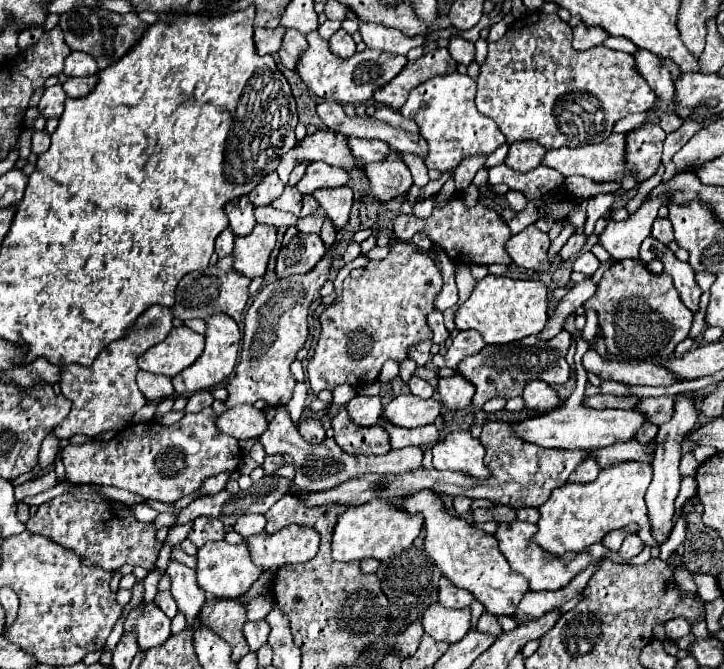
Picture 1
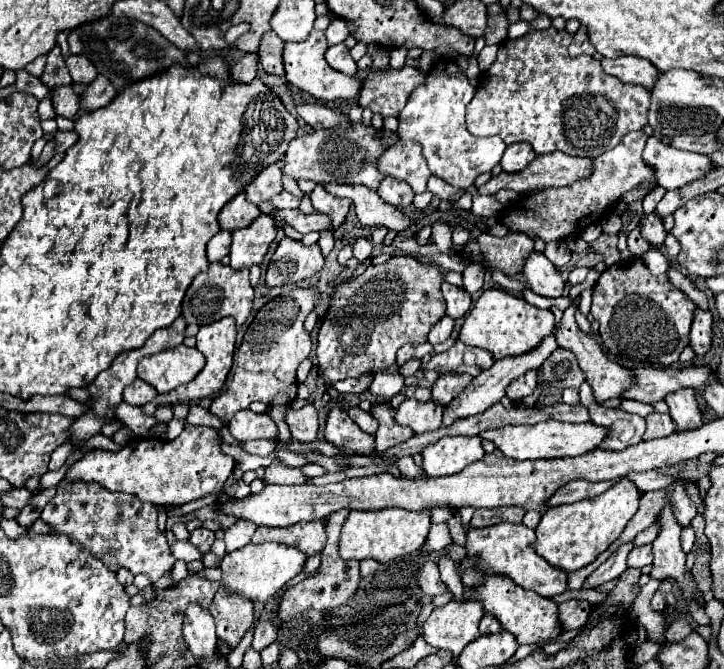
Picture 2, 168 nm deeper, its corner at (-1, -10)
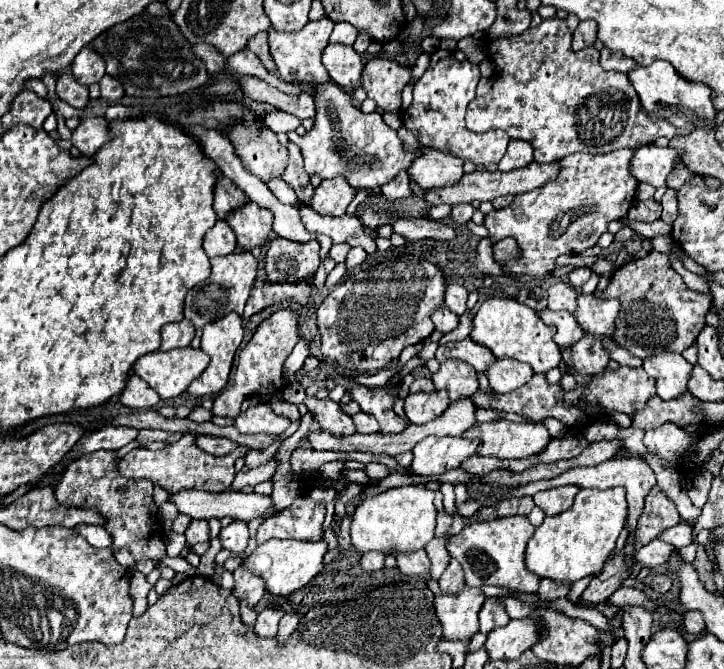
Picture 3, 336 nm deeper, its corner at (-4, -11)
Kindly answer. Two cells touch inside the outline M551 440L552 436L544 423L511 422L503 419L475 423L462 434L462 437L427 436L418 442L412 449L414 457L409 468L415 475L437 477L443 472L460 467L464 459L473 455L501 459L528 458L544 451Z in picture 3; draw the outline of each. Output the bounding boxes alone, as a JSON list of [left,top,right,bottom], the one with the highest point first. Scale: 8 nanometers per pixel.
[[462,419,552,459],[411,436,479,477]]

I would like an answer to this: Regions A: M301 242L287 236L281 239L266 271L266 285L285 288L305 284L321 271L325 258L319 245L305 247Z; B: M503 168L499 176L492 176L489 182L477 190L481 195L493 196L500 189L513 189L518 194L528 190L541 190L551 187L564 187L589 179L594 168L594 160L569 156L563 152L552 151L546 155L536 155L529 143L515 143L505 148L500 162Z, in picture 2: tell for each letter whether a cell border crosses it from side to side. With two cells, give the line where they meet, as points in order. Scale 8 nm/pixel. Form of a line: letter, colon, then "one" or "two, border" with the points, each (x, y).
A: one
B: two, border (538, 155), (519, 172), (503, 172)

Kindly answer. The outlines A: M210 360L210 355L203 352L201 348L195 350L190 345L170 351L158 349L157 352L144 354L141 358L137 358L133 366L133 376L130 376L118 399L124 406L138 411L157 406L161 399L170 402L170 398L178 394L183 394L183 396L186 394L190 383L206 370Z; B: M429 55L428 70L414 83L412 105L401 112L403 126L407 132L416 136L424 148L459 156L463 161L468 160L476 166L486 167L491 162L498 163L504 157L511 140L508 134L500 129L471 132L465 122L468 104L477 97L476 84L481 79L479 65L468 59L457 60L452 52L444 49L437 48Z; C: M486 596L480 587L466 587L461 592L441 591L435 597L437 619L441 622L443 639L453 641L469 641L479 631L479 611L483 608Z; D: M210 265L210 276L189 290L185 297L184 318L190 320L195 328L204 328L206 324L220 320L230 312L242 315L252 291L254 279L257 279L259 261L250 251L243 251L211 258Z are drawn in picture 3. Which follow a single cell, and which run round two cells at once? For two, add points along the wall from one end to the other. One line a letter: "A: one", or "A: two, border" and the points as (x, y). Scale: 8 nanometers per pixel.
A: two, border (133, 373), (139, 375), (161, 398)
B: one
C: one
D: one

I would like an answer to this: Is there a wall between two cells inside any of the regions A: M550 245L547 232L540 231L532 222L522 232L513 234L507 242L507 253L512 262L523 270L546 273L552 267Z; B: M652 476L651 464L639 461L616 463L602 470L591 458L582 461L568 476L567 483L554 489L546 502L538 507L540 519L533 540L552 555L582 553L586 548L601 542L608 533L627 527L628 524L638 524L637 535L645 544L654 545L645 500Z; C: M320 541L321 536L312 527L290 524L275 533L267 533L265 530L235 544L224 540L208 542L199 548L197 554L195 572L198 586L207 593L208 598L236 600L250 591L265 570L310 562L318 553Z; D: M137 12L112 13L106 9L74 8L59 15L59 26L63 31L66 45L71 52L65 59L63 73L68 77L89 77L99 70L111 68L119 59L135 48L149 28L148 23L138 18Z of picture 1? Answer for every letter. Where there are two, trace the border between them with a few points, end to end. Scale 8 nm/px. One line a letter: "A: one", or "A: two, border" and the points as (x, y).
A: one
B: two, border (601, 470), (591, 482), (567, 482)
C: two, border (245, 540), (250, 550), (250, 557), (265, 569)
D: two, border (71, 51), (80, 50), (87, 52), (95, 60), (99, 69)

